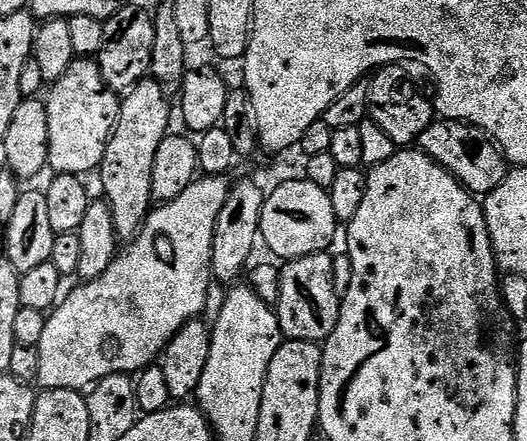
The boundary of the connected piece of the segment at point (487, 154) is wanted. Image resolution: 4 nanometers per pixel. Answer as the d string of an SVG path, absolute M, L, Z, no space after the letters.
M455 119L435 121L423 129L419 140L420 150L429 155L441 167L445 167L474 196L484 197L505 180L507 160L500 147L479 128Z

